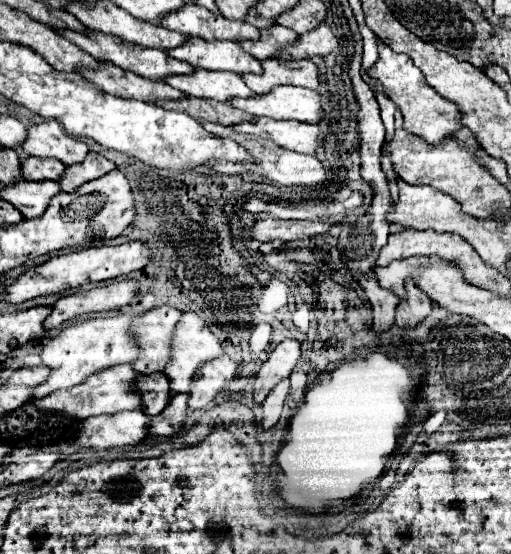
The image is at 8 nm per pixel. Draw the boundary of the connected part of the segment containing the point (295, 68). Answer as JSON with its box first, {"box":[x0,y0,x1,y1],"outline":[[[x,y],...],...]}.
{"box":[242,58,320,94],"outline":[[[272,58],[272,60],[264,60],[262,68],[264,68],[264,74],[260,76],[254,76],[254,74],[242,76],[248,88],[252,88],[256,94],[270,92],[270,88],[288,86],[288,84],[312,88],[312,90],[320,86],[320,72],[312,60],[286,62],[286,60]]]}

